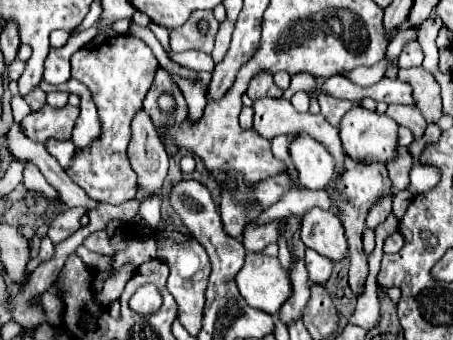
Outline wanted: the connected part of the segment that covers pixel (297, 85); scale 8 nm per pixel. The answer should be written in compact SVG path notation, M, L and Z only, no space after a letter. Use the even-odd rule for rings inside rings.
M297 72L291 76L291 84L289 84L289 90L283 94L285 98L291 98L295 92L303 90L309 94L311 98L311 108L309 112L319 112L319 104L317 104L317 96L315 96L315 88L317 88L317 82L315 82L315 76L307 74L307 72Z

